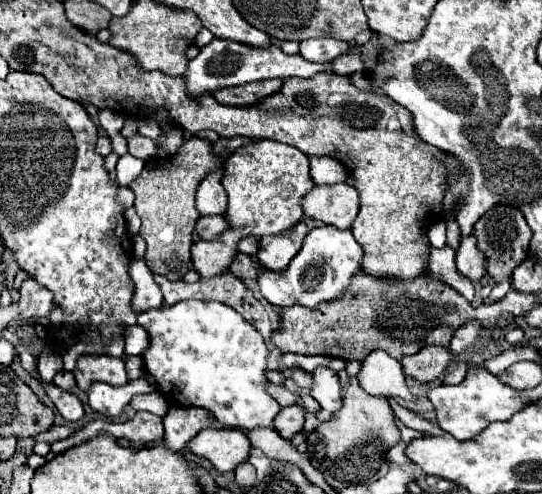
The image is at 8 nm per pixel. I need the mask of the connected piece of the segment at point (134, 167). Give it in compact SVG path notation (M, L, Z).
M124 154L118 160L116 166L116 174L118 174L118 184L120 186L128 186L128 182L134 180L134 176L138 176L144 168L144 160L136 158L132 154Z

